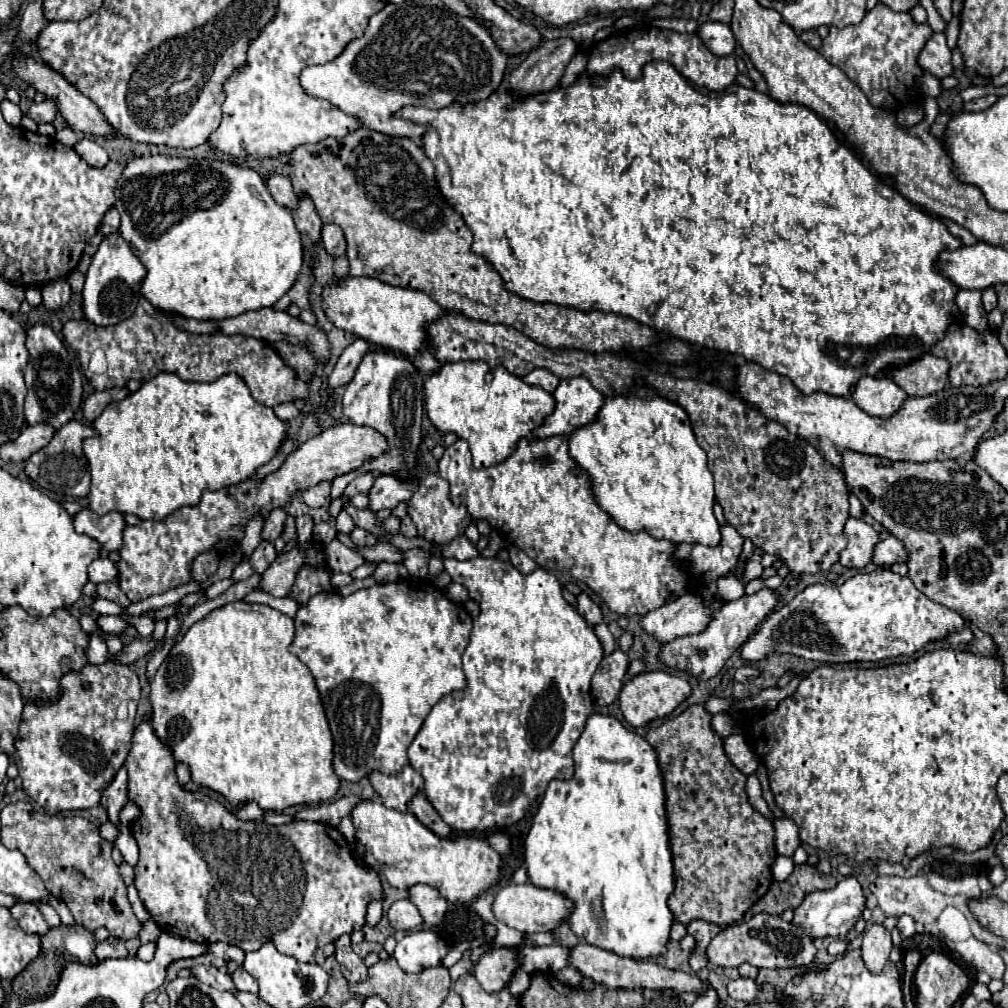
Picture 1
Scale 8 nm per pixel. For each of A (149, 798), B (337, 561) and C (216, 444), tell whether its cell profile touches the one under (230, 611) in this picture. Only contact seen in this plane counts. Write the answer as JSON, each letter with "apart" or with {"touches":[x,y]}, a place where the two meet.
{"A":{"touches":[162,740]},"B":"apart","C":"apart"}

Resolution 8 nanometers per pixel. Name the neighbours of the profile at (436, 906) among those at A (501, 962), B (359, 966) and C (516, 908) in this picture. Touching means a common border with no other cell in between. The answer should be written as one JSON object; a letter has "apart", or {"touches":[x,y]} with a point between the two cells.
{"A":"apart","B":"apart","C":"apart"}

